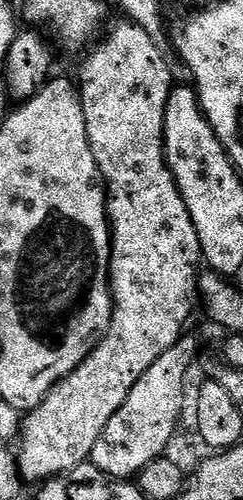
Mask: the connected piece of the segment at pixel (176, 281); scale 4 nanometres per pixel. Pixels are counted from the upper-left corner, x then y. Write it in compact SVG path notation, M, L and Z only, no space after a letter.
M112 23L94 45L95 52L88 51L82 57L84 60L79 68L78 80L89 146L93 150L93 158L97 158L103 186L107 189L114 311L107 331L87 361L52 386L51 393L44 398L41 406L22 417L17 463L24 481L42 482L90 461L93 446L97 438L101 438L101 430L105 430L109 418L121 410L121 402L125 402L129 390L141 378L141 374L145 374L145 370L149 370L149 366L153 366L153 362L157 362L157 358L161 358L161 354L165 354L165 350L172 348L184 335L183 323L191 312L191 299L197 296L195 267L201 264L203 251L197 238L197 226L193 226L193 218L189 218L189 206L185 206L185 198L167 165L167 149L163 143L165 114L173 85L168 67L164 65L153 39L141 26L124 23Z

